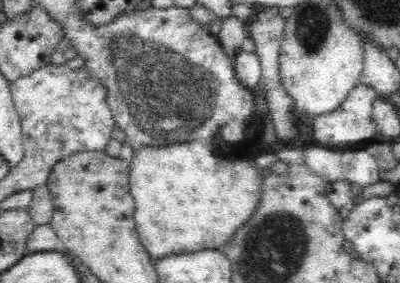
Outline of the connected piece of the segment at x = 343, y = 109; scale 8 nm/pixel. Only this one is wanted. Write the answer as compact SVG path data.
M365 80L360 81L335 111L313 118L313 139L316 139L318 145L332 149L339 145L353 145L357 141L374 142L379 133L377 124L371 119L372 105L378 97L376 91Z

